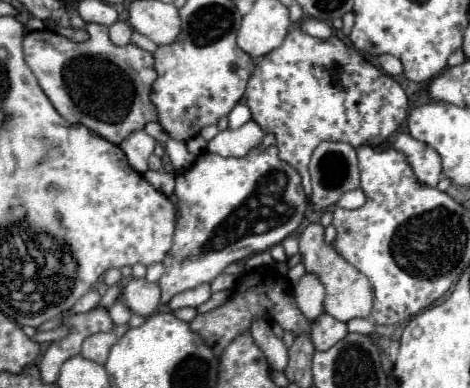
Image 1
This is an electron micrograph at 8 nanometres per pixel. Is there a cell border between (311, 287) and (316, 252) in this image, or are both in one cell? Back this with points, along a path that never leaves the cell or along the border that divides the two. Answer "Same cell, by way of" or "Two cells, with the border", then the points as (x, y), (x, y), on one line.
Two cells, with the border (306, 272), (312, 272), (318, 275), (320, 281), (322, 282), (322, 285), (325, 287), (325, 297), (323, 302), (324, 312)

